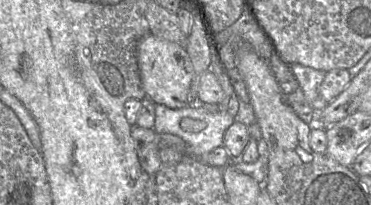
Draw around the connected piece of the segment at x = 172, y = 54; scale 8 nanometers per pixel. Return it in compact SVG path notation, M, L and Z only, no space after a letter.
M148 33L138 44L138 65L146 97L154 104L172 109L190 105L193 67L185 47Z

